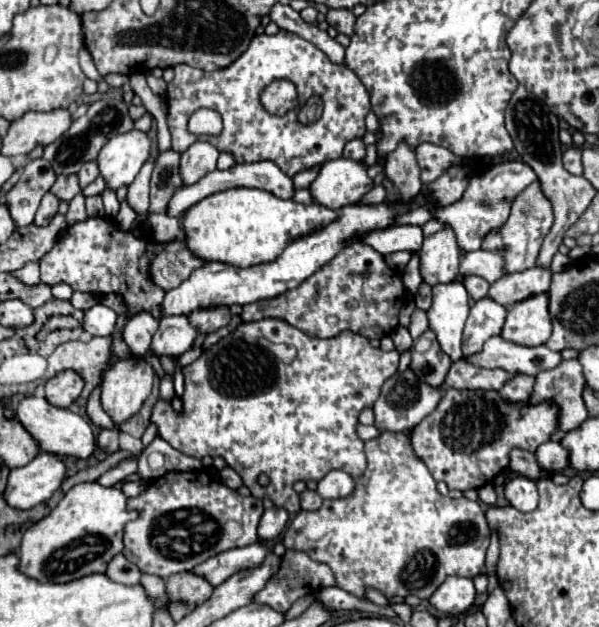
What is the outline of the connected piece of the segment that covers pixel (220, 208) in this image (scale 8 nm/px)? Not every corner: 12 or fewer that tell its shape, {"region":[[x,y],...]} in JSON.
{"region":[[261,189],[185,211],[187,247],[237,267],[275,261],[339,213]]}

